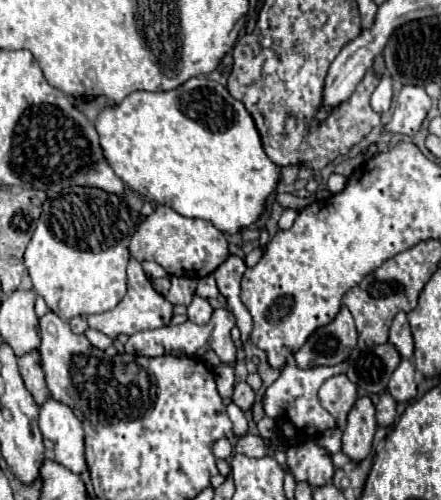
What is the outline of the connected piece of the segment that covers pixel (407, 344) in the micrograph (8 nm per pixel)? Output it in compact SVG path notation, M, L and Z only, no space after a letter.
M397 313L397 317L393 319L391 331L389 331L389 343L397 347L401 357L405 359L413 357L413 337L411 337L411 329L405 313Z

